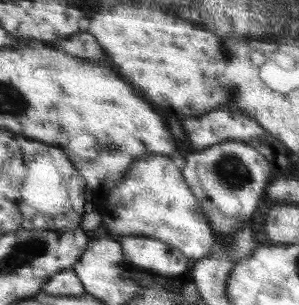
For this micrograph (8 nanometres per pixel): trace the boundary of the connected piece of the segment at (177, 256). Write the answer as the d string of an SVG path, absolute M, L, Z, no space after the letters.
M132 236L119 242L126 261L135 270L146 269L146 274L150 275L182 275L188 269L189 258L172 244L162 243L158 238Z

